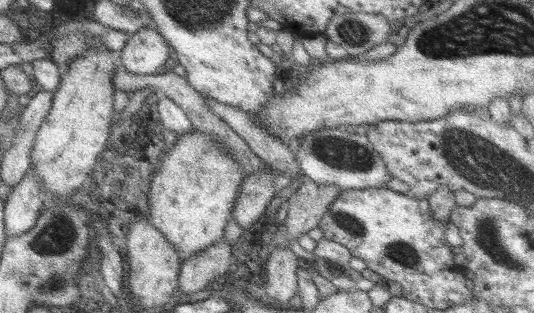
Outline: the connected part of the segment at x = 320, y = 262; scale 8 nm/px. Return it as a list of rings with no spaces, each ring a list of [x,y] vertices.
[[[321,237],[311,253],[315,256],[315,259],[310,261],[315,270],[337,291],[357,289],[367,292],[376,286],[373,280],[367,280],[361,273],[349,267],[350,252],[344,246]]]

